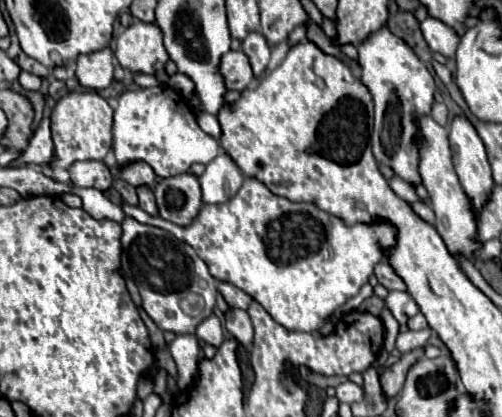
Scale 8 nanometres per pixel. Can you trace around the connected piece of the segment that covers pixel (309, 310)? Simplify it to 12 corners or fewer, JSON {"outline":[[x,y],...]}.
{"outline":[[245,177],[183,227],[215,279],[315,333],[397,245]]}

